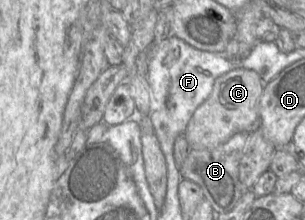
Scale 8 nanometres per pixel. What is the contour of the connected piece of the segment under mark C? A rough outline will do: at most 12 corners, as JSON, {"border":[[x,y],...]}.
{"border":[[253,70],[218,77],[184,132],[213,149],[259,122],[264,82]]}

